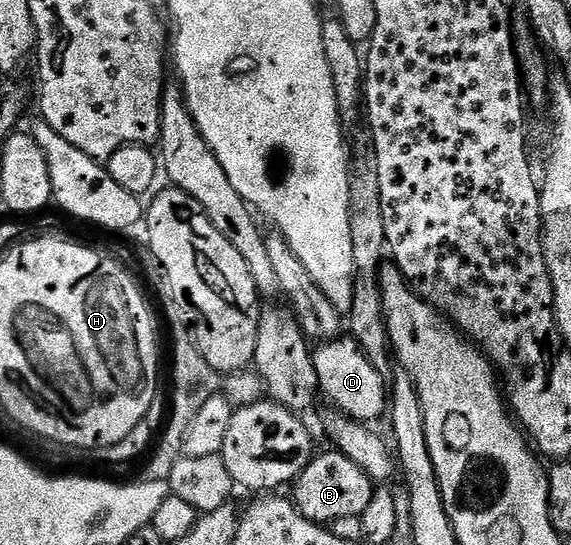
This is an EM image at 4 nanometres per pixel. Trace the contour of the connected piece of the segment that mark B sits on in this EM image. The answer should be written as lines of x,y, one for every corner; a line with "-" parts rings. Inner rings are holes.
328,450
325,456
317,455
294,481
294,503
296,509
315,524
331,525
338,518
359,516
370,504
374,491
374,482
350,458
340,452

